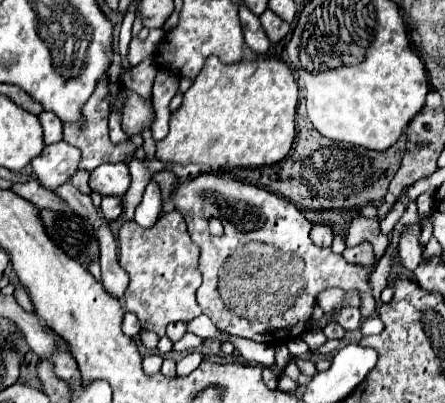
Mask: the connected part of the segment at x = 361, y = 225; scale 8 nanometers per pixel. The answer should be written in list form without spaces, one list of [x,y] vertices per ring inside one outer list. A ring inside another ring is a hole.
[[[358,217],[352,221],[346,237],[346,247],[356,247],[362,241],[368,241],[372,245],[376,259],[380,259],[388,247],[388,237],[380,233],[380,225],[376,219]]]

